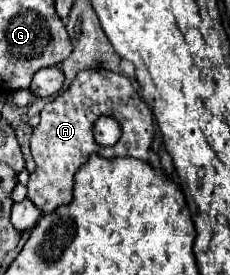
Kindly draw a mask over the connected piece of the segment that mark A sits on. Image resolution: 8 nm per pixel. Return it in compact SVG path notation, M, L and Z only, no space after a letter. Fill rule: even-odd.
M82 70L68 90L48 102L40 112L40 124L30 138L30 150L36 162L36 170L28 180L28 198L44 212L54 212L58 206L72 200L72 184L76 170L88 162L92 154L104 158L134 156L148 160L148 148L154 136L154 116L148 104L140 98L130 78L110 70ZM98 116L114 116L122 126L122 136L114 146L100 146L94 140L92 126Z

